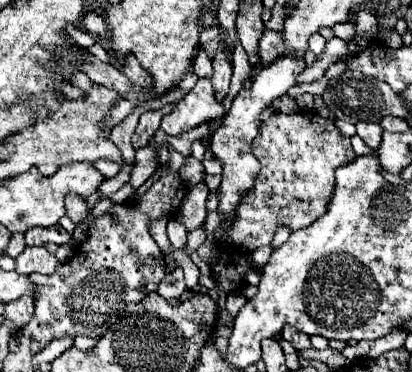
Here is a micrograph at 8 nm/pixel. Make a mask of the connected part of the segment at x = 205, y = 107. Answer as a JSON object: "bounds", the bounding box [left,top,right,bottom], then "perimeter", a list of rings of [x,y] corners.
{"bounds":[162,77,224,135],"perimeter":[[[202,77],[198,79],[198,83],[194,85],[194,89],[190,93],[186,93],[186,97],[182,97],[174,111],[162,119],[162,129],[168,135],[178,135],[182,131],[188,131],[200,123],[212,121],[220,115],[224,115],[224,101],[216,99],[216,93],[212,91],[212,83],[210,77]]]}

